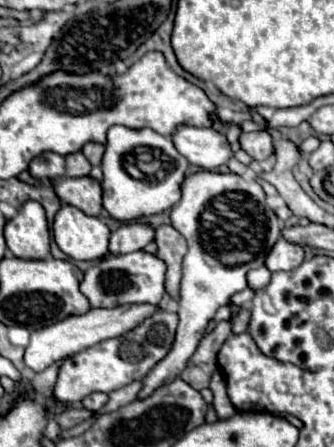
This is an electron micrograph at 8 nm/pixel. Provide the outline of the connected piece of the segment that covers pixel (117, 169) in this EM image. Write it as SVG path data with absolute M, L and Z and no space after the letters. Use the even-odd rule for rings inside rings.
M113 125L107 131L107 141L105 141L105 153L103 153L103 161L101 161L101 169L103 169L103 209L109 213L109 217L129 223L129 221L141 221L145 217L151 215L159 215L167 209L171 209L179 199L181 199L181 181L185 177L185 171L189 167L189 161L179 155L175 151L175 145L169 137L155 133L153 129L129 129L123 125ZM137 145L143 147L155 147L161 149L167 157L171 157L175 161L175 167L171 171L167 171L165 179L133 179L125 169L123 169L123 155L133 151Z

